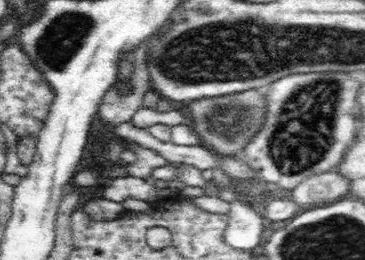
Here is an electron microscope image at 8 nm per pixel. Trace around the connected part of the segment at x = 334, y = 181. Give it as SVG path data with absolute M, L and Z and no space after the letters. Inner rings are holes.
M333 170L310 176L307 180L304 180L299 184L299 190L297 190L297 188L291 189L293 203L299 204L299 206L309 206L309 204L337 202L341 196L345 196L345 184L347 184L347 180L341 178L341 176L342 174L334 172Z

